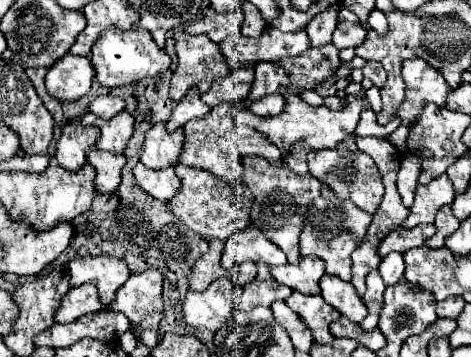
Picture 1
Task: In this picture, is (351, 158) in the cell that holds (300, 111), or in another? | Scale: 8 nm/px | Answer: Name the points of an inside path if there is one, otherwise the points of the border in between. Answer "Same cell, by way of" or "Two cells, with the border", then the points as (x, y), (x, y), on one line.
Two cells, with the border (309, 172), (306, 158), (306, 156), (309, 154), (309, 151), (314, 151), (315, 149), (335, 148), (341, 141), (344, 141), (349, 135), (354, 134)

